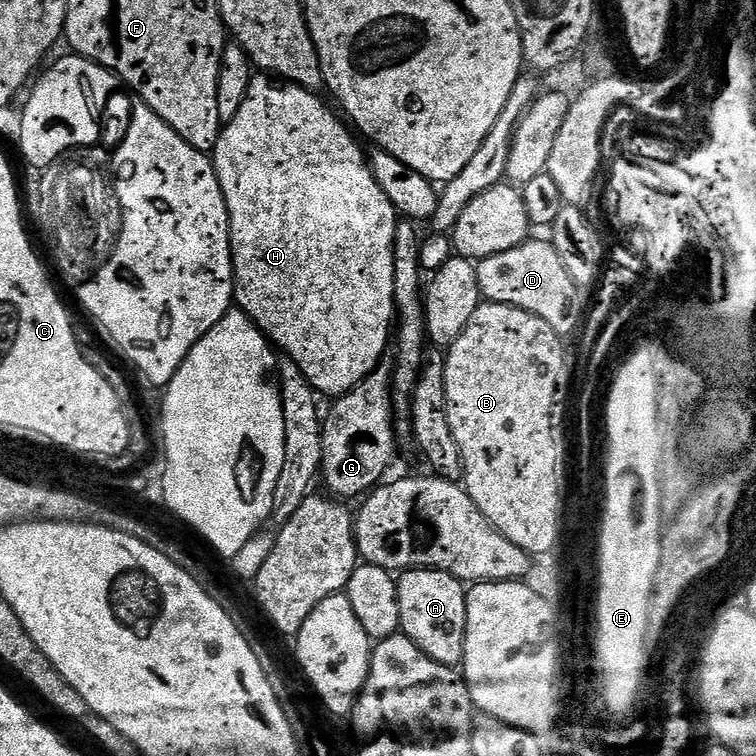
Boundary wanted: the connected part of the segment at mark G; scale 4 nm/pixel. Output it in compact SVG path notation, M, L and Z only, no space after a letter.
M382 362L374 371L369 374L362 382L358 382L358 386L354 386L354 390L350 390L339 398L331 401L332 409L327 409L326 415L323 417L322 423L324 425L324 457L320 463L322 469L322 484L324 484L329 493L336 498L348 498L344 496L357 496L357 498L363 497L365 494L372 491L385 479L384 476L388 472L388 467L392 464L392 459L396 456L396 432L392 429L392 416L394 417L394 393L392 391L392 369L393 365L388 362Z

